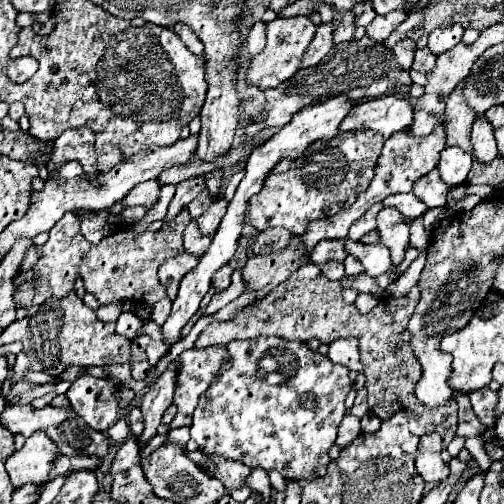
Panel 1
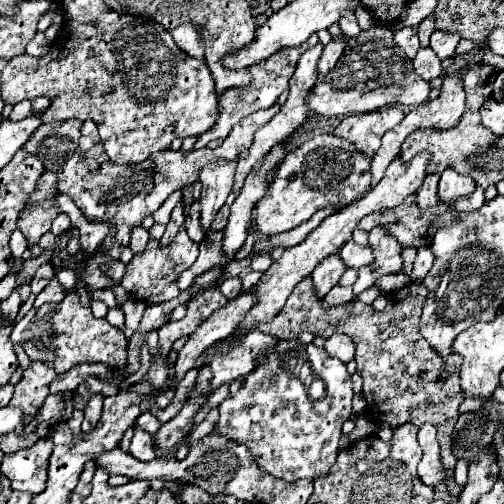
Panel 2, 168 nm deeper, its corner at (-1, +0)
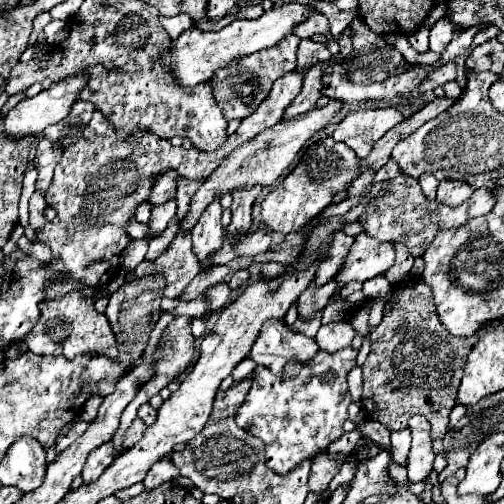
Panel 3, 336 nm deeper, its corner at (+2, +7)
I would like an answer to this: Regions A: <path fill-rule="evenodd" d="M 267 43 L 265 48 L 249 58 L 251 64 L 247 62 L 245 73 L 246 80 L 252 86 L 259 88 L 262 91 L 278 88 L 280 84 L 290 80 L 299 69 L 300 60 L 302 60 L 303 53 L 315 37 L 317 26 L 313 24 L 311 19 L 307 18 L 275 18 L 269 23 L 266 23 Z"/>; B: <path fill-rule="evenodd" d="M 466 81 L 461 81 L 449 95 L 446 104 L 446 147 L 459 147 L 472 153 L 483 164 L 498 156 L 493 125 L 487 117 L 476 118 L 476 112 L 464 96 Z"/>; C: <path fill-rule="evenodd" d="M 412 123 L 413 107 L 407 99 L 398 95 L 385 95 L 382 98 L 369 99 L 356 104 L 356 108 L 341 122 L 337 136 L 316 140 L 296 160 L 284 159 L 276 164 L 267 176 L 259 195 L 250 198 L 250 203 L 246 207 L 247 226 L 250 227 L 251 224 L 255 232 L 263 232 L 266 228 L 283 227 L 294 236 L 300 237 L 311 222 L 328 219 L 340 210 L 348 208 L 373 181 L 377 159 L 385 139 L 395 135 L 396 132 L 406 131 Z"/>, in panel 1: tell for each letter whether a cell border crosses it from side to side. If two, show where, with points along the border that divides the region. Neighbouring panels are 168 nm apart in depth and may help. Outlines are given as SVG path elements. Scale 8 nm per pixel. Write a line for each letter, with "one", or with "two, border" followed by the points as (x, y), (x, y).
A: one
B: two, border (476, 118), (472, 122), (470, 131), (472, 153)
C: two, border (340, 131), (370, 129), (376, 131), (384, 139)

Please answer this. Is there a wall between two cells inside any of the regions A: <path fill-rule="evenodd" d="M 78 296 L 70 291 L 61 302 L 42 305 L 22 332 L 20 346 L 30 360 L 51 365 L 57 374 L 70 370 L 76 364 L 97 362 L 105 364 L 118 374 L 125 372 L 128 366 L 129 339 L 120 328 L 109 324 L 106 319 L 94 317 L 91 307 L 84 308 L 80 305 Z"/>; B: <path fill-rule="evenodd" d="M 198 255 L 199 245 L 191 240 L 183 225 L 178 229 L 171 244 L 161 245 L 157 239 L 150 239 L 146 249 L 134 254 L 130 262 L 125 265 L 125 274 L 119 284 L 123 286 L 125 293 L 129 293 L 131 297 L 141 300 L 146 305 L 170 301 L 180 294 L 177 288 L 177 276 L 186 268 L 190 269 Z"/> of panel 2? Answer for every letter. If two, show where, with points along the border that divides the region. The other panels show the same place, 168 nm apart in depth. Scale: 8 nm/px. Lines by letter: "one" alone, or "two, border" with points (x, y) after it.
A: one
B: one

